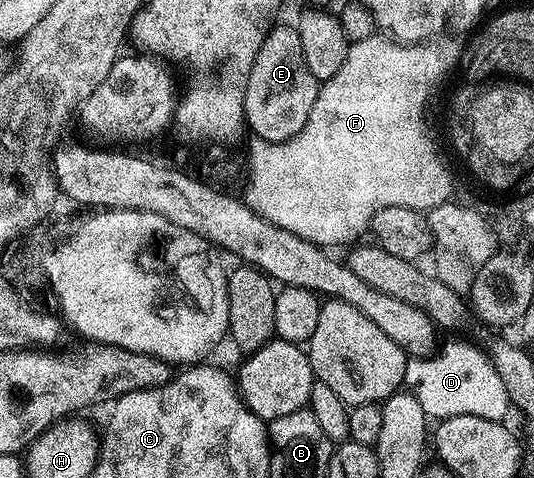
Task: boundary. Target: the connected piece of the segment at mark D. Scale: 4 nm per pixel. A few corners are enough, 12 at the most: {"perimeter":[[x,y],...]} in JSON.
{"perimeter":[[451,343],[410,358],[428,418],[497,421],[511,409],[486,352]]}

